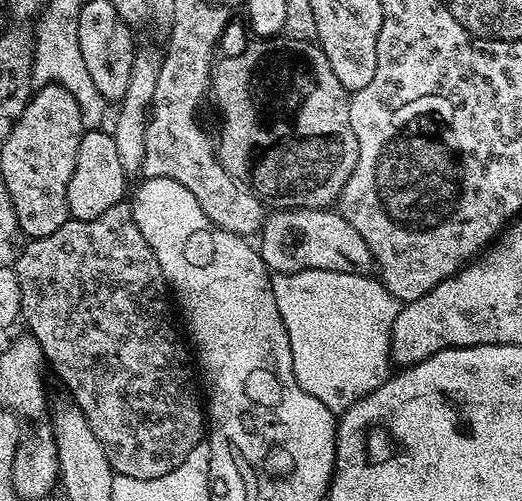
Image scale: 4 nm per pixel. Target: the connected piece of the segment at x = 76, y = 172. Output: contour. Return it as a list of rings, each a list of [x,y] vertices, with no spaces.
[[[103,129],[84,130],[81,145],[77,149],[77,165],[73,169],[73,177],[69,177],[69,193],[67,194],[67,214],[72,219],[93,221],[101,217],[105,209],[113,209],[113,205],[124,202],[128,194],[129,179],[123,174],[114,134],[110,130],[99,130]]]

